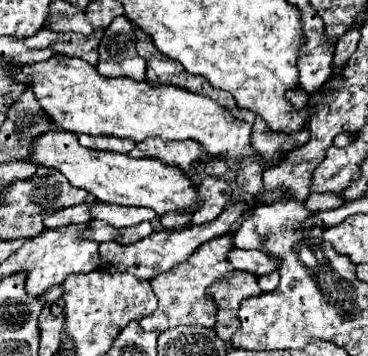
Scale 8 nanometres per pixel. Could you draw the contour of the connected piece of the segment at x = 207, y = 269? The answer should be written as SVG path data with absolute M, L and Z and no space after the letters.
M227 233L227 235L221 235L221 237L215 237L207 243L203 243L203 247L199 247L191 259L179 263L179 267L173 267L171 271L165 271L163 275L157 275L155 279L151 279L151 287L157 295L157 301L159 301L159 307L153 311L153 315L147 315L145 319L139 321L139 325L145 329L145 331L155 331L155 333L161 333L161 331L167 331L171 327L177 327L177 325L203 325L203 327L213 327L215 323L215 313L217 313L217 307L213 303L213 299L207 297L207 287L223 277L225 273L233 271L229 259L227 259L227 253L233 249L233 237Z

